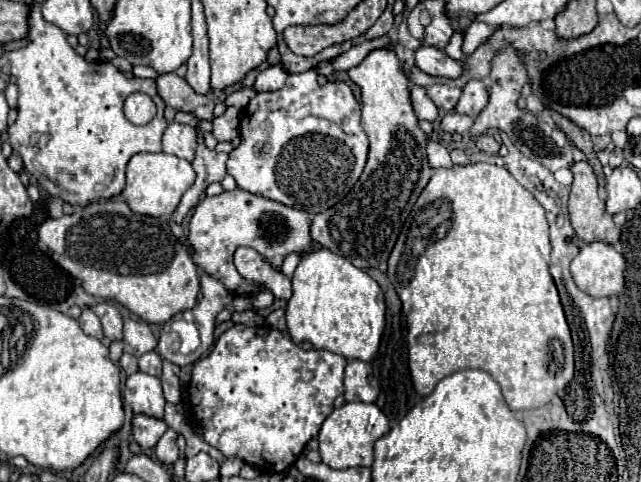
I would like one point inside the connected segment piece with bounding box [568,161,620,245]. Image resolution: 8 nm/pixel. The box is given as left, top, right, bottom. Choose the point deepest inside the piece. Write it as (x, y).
(588, 217)

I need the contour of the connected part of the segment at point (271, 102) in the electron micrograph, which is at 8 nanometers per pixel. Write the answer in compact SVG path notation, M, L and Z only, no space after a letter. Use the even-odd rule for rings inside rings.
M314 71L290 73L282 89L258 93L240 115L240 139L242 143L230 153L226 163L238 189L262 195L310 215L334 207L350 193L354 183L360 179L368 155L368 137L362 129L360 105L354 99L352 89L342 81L328 81L324 87L320 87Z

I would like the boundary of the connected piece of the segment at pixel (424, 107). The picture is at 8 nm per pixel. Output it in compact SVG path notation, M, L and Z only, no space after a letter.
M412 87L412 107L414 107L414 113L416 117L422 121L434 121L438 117L438 109L436 105L432 103L432 99L428 97L426 89L424 87Z

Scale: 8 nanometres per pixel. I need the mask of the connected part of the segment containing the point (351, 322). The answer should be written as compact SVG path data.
M320 247L302 255L294 277L292 297L286 307L292 341L302 349L326 349L342 357L370 361L386 325L386 305L378 283L348 259Z

